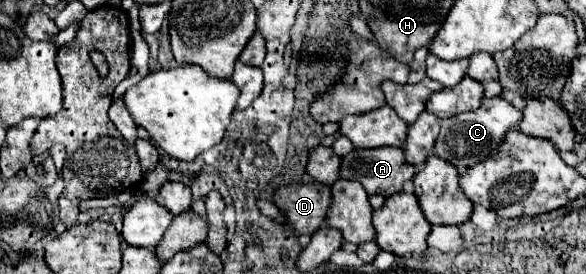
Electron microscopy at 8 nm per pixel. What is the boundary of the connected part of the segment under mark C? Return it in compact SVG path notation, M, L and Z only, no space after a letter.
M499 97L483 99L477 111L465 111L441 121L441 131L435 139L433 153L451 163L461 173L467 169L467 165L475 165L477 161L489 157L489 153L493 153L493 149L497 149L501 143L501 137L505 137L509 129L517 129L517 121L521 121L521 111L515 109L509 101Z

